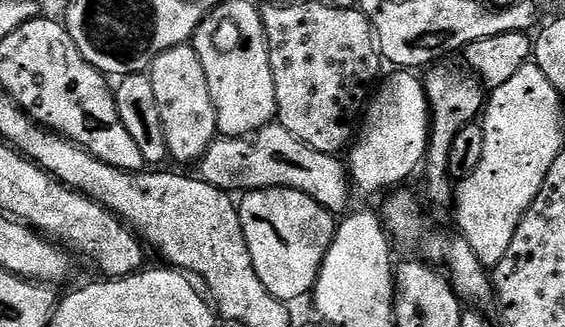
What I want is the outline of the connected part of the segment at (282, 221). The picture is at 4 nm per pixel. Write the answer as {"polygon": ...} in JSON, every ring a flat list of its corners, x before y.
{"polygon":[[253,190,241,198,240,223,258,280,279,302,293,304,307,294,309,297,336,235,337,219,322,204,297,190]]}

